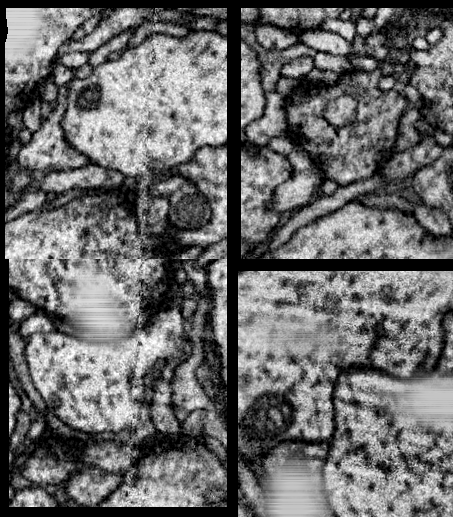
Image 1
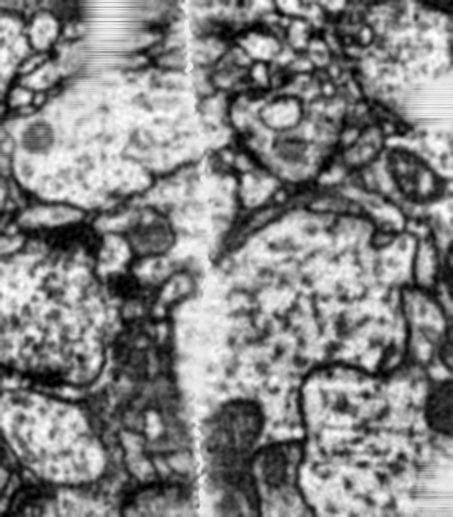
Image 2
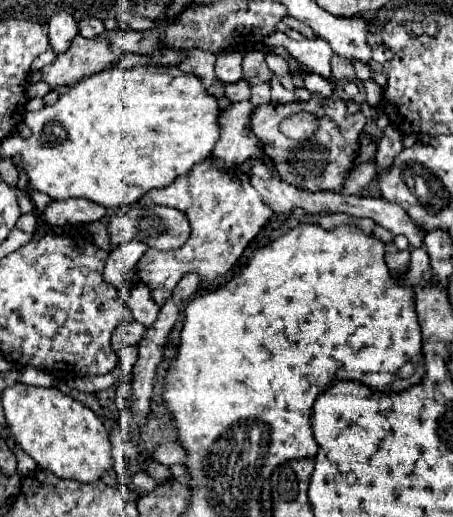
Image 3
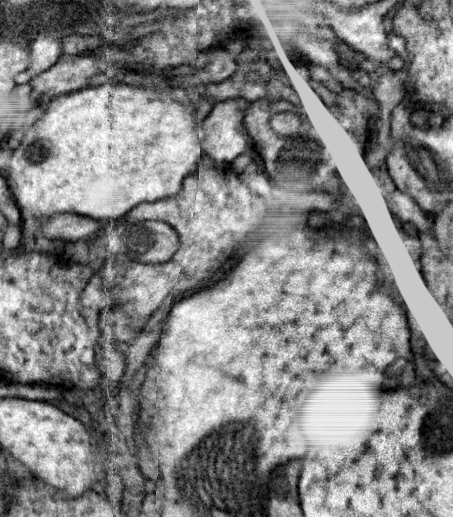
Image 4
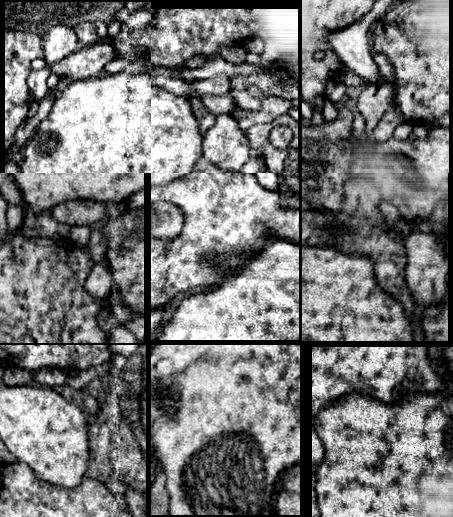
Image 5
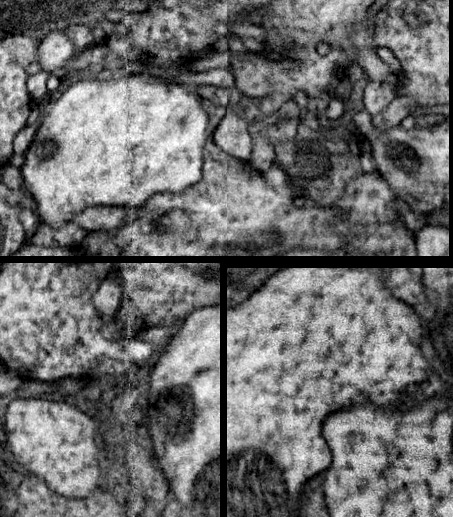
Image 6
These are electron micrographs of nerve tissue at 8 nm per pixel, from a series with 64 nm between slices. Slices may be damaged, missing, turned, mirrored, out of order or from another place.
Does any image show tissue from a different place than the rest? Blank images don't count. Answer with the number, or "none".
none

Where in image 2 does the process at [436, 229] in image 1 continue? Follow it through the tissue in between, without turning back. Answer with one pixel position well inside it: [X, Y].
[381, 210]

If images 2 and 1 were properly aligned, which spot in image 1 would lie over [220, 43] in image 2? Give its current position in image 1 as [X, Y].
[283, 35]

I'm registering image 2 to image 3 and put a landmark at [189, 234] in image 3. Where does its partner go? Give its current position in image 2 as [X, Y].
[172, 237]

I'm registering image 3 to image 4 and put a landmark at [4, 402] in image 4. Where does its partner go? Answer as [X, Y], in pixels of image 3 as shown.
[13, 389]

